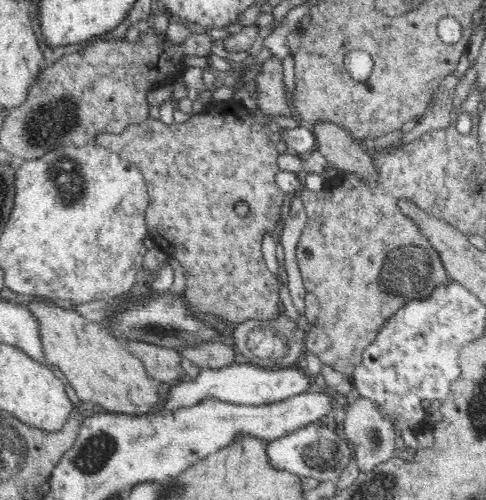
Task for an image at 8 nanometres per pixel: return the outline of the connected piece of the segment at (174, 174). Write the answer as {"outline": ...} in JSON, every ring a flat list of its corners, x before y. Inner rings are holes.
{"outline":[[273,56,260,67,261,73,255,72,254,75,257,90,257,99,254,100,260,111,248,111,233,100,211,101,208,104,210,108,179,117,171,125,148,116,142,124,126,126,116,135,101,133,95,137,95,144,109,148,142,173,149,193,144,218,149,237,184,267,185,298,189,306,205,316,223,318,228,327,248,320,268,322,278,316,280,302,279,282,262,257,261,244,266,232,272,236,285,196,275,181,279,171,276,163,279,153,273,130,276,126,269,117,291,116,292,106,286,103,282,60],[238,201,249,204,249,213,244,217,234,212,234,204]]}

